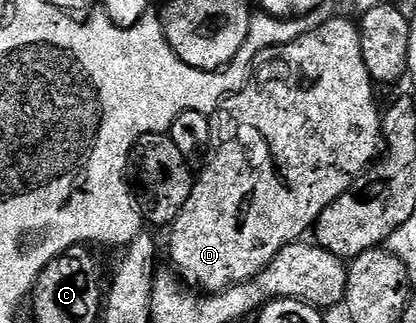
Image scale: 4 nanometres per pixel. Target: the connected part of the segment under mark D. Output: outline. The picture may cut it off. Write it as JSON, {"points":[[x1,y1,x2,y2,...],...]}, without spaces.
{"points":[[333,16,321,21,320,25,309,29,292,42,284,46,267,46,256,57,254,73,243,90,233,94,223,103,222,113,215,123,214,145,211,147,212,159,204,166,204,171,195,175,190,200,182,208,182,212,170,227,172,235,168,238,168,254,176,265,175,273,183,281,194,286,197,291,205,295,218,294,221,290,227,290,229,286,241,286,243,282,249,282,254,276,258,276,272,263,274,256,282,252,284,246,290,246,293,242,299,242,305,237,304,233,315,227,318,216,338,200,350,189,356,179,381,157,385,149,384,120,382,106,376,103,377,87,372,81,370,72,366,68,366,60,362,60,362,44,360,43,360,28,355,21,348,18]]}

